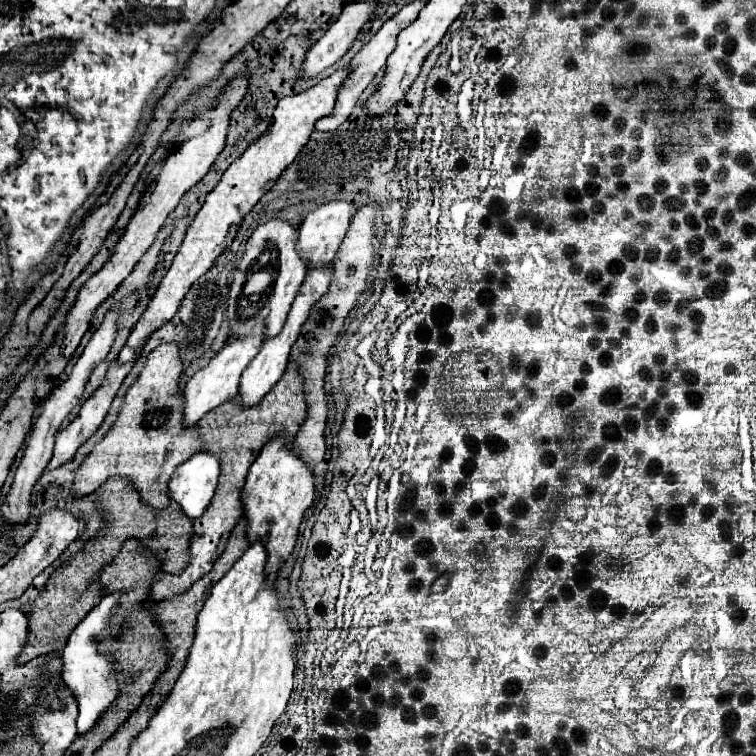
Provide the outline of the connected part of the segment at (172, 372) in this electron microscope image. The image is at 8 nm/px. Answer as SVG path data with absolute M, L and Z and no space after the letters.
M158 345L148 355L146 365L124 397L124 405L120 407L114 425L80 465L70 491L74 499L94 493L108 477L122 477L132 483L148 507L156 511L168 507L170 499L166 487L174 469L200 451L200 435L196 433L196 427L190 431L184 429L180 375L182 359L178 345Z

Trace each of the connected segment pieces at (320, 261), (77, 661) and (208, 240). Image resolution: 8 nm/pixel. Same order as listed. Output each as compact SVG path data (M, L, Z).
M332 201L314 209L300 225L298 253L304 257L308 269L326 267L332 263L348 227L356 213L354 203Z
M116 593L116 597L114 595L104 597L96 605L96 609L92 609L86 615L86 619L72 631L68 643L62 651L62 661L64 661L62 679L72 689L74 697L78 701L78 707L80 707L78 733L86 733L88 729L92 729L96 719L102 717L104 709L108 709L108 705L116 699L116 693L118 693L118 679L122 677L122 671L114 673L114 663L110 663L106 655L98 653L98 639L104 633L108 633L108 619L110 619L110 613L118 599L120 599L120 593Z
M344 67L344 69L336 71L332 77L320 81L318 85L310 87L304 93L284 97L274 109L270 131L266 131L256 143L252 143L224 171L220 183L216 185L216 189L212 193L208 193L208 197L204 201L204 207L200 209L200 213L196 215L192 225L188 227L184 243L182 243L180 251L176 253L168 273L160 281L160 285L158 285L148 309L144 311L144 315L140 317L136 327L132 329L124 349L120 351L120 357L118 357L120 363L130 363L130 361L134 361L140 355L142 345L146 343L148 335L152 335L160 325L164 325L166 321L172 319L172 315L178 311L178 307L180 307L184 295L188 293L188 289L192 287L192 283L196 279L200 279L214 265L216 257L224 249L228 249L232 245L234 235L236 235L244 215L248 215L252 211L252 207L268 191L268 187L272 187L276 183L276 177L280 177L280 173L294 161L296 153L306 145L308 135L314 131L314 123L320 117L332 113L334 103L336 103L334 101L336 99L336 91L338 91L340 83L344 81L348 69L350 67Z

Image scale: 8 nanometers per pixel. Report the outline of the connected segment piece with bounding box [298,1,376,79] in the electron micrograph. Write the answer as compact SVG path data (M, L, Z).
M360 1L354 5L352 3L346 5L338 21L332 23L330 29L308 49L298 79L314 79L326 67L342 59L356 41L364 23L372 17L374 7L376 1L364 1L364 3Z

